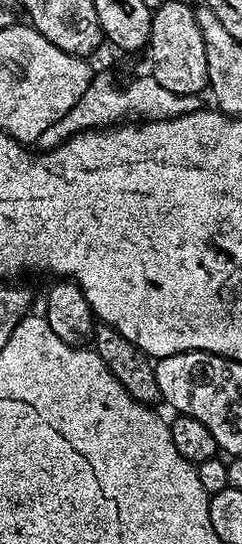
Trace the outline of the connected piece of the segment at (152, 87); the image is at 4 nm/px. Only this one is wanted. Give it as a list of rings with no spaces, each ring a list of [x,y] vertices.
[[[97,72],[93,76],[90,87],[86,87],[86,95],[62,115],[59,123],[61,130],[65,129],[65,134],[82,133],[86,129],[98,129],[101,127],[112,127],[125,119],[147,119],[149,121],[160,121],[164,117],[177,117],[183,113],[192,113],[201,108],[202,101],[199,96],[174,95],[174,91],[162,87],[150,75],[144,75],[137,81],[129,83],[125,89],[119,89],[112,85],[112,77],[108,73]]]

